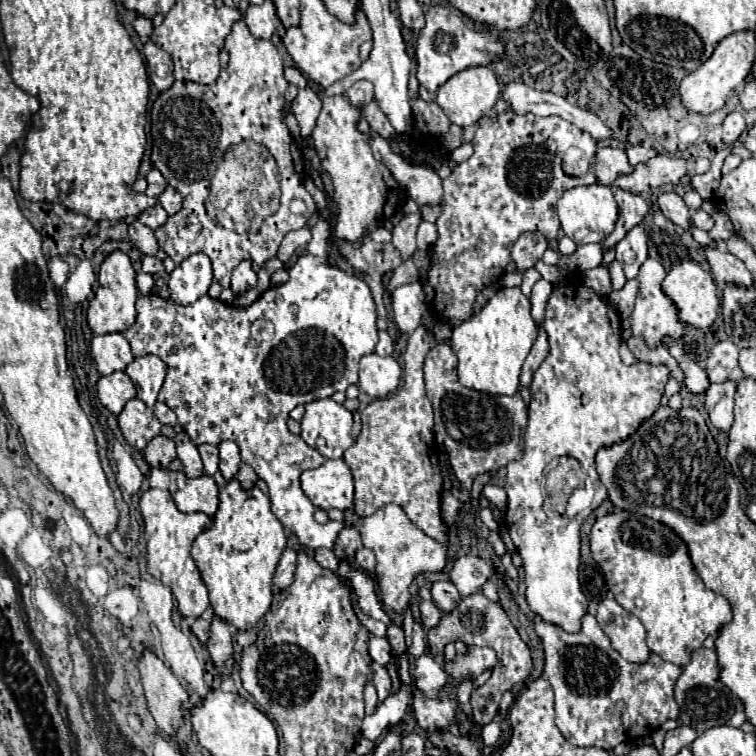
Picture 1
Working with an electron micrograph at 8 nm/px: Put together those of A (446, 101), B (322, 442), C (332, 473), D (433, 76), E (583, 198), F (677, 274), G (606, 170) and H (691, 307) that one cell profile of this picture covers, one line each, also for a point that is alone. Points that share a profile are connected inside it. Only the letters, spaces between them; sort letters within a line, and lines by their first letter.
A
B
C
D
E
F H
G

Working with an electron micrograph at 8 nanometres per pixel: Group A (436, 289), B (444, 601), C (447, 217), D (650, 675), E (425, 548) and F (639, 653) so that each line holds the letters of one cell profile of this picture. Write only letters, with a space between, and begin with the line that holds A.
A C
B
D
E
F

